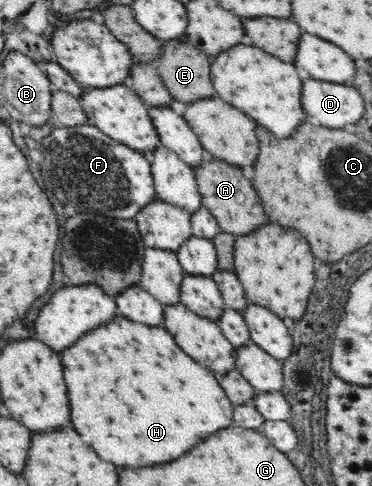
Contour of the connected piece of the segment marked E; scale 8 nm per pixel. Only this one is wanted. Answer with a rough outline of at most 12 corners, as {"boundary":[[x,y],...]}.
{"boundary":[[182,39],[160,46],[156,70],[173,99],[215,96],[206,53]]}

